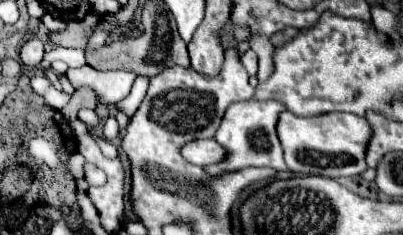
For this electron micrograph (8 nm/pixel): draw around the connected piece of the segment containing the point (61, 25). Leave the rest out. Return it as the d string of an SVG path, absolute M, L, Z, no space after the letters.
M43 16L41 18L43 20L43 24L45 24L45 28L49 30L49 32L55 32L55 34L61 34L61 32L65 32L67 30L67 22L65 20L57 20L57 18L53 18L53 16Z

